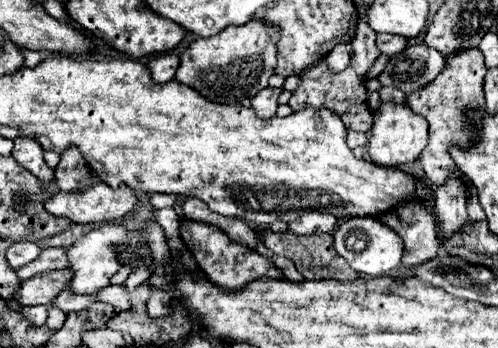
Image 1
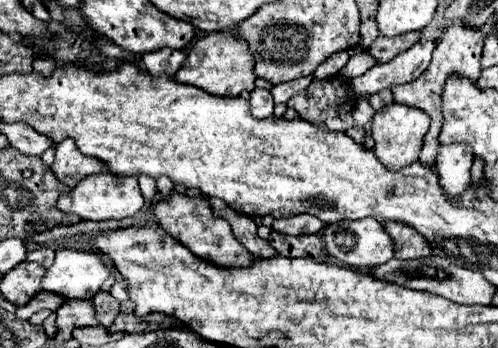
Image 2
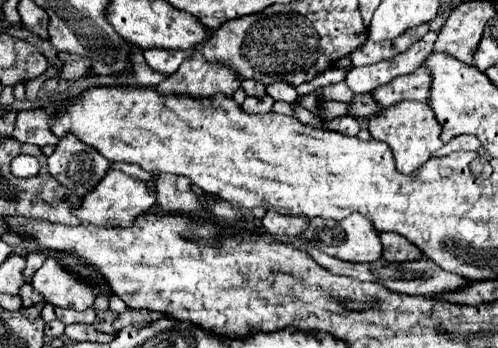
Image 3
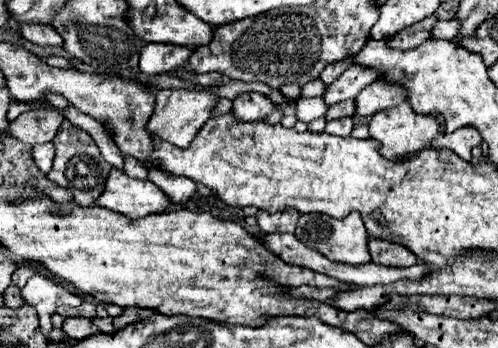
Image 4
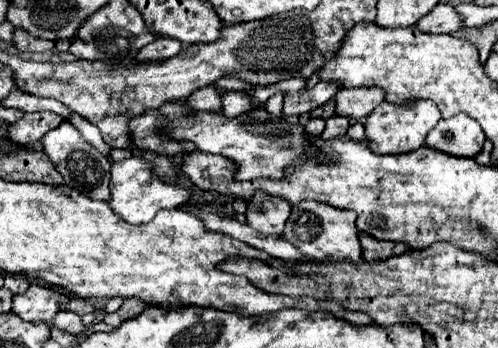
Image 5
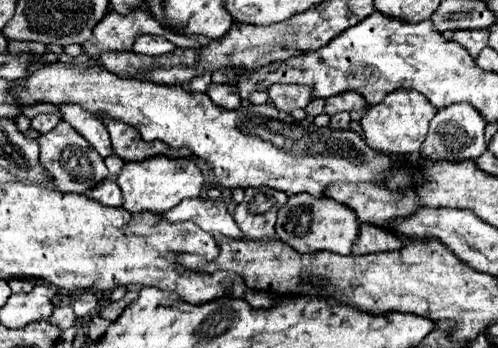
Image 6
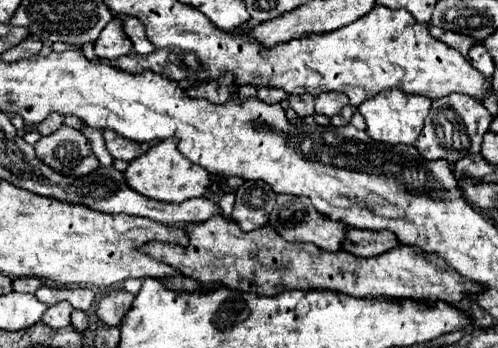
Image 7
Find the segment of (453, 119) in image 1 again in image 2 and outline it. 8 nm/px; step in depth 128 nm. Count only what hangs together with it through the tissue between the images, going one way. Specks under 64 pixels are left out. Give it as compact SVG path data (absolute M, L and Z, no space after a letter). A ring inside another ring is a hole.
M448 28L448 32L442 32L442 36L436 42L436 50L432 56L432 64L428 68L428 72L424 72L424 76L420 76L420 80L414 80L412 84L404 84L400 88L392 88L394 92L394 100L412 108L420 108L430 116L430 130L424 138L424 146L420 152L420 162L426 164L428 168L436 166L436 156L438 156L438 134L442 128L442 92L444 92L444 82L452 76L466 76L472 82L476 82L480 78L482 66L480 66L480 58L482 58L482 32L468 32L468 28Z

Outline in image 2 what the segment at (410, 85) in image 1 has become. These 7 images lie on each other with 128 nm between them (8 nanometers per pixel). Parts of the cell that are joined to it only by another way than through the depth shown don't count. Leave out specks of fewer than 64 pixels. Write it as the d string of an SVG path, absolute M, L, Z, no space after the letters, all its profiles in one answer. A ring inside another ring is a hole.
M420 40L406 52L398 54L394 60L376 64L366 74L354 78L352 90L356 94L364 94L364 92L374 94L384 88L414 82L416 78L420 78L426 72L428 64L432 60L432 52L434 52L434 42Z

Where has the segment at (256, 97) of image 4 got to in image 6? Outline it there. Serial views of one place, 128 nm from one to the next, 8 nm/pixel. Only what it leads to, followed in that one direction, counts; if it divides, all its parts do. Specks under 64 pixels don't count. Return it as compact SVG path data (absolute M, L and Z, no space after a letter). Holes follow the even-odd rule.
M212 84L208 88L208 96L210 100L220 106L220 108L226 108L226 110L234 110L238 106L242 106L242 98L238 94L236 88L232 86L222 86L222 84Z

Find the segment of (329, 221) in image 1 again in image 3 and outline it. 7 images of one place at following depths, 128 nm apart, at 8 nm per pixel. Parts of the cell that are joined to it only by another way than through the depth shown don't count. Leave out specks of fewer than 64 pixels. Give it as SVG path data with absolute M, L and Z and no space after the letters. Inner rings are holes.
M266 212L262 226L272 236L300 236L308 228L308 218L304 216L282 216L278 212Z

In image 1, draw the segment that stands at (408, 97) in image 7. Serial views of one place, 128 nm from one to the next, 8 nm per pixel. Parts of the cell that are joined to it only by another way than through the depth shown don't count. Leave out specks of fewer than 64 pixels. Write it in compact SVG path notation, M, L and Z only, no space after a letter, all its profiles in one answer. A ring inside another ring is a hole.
M382 104L374 114L372 136L368 140L370 160L378 166L402 166L414 162L428 144L428 122L414 114L406 104Z

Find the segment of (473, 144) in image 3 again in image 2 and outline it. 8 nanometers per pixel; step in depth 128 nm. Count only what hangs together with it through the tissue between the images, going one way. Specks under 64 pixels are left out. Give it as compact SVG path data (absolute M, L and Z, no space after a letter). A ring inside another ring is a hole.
M468 144L440 146L436 172L438 172L438 180L440 180L448 200L454 200L464 190L468 190L472 162L474 162L474 156L472 156L472 148L468 148Z

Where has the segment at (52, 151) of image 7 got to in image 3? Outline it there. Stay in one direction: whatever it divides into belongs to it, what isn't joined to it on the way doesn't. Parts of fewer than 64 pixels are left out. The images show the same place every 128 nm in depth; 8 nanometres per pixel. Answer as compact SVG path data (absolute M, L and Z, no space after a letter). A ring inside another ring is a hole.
M68 134L56 144L54 154L48 158L48 170L62 186L82 198L104 178L110 162Z

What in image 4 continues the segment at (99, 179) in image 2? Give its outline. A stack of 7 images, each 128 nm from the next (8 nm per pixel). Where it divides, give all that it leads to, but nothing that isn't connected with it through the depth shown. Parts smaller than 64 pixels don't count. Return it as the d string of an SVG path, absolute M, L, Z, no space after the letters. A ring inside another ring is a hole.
M112 168L104 192L94 204L138 220L148 214L164 212L170 206L170 200L150 180L130 178L122 170Z

